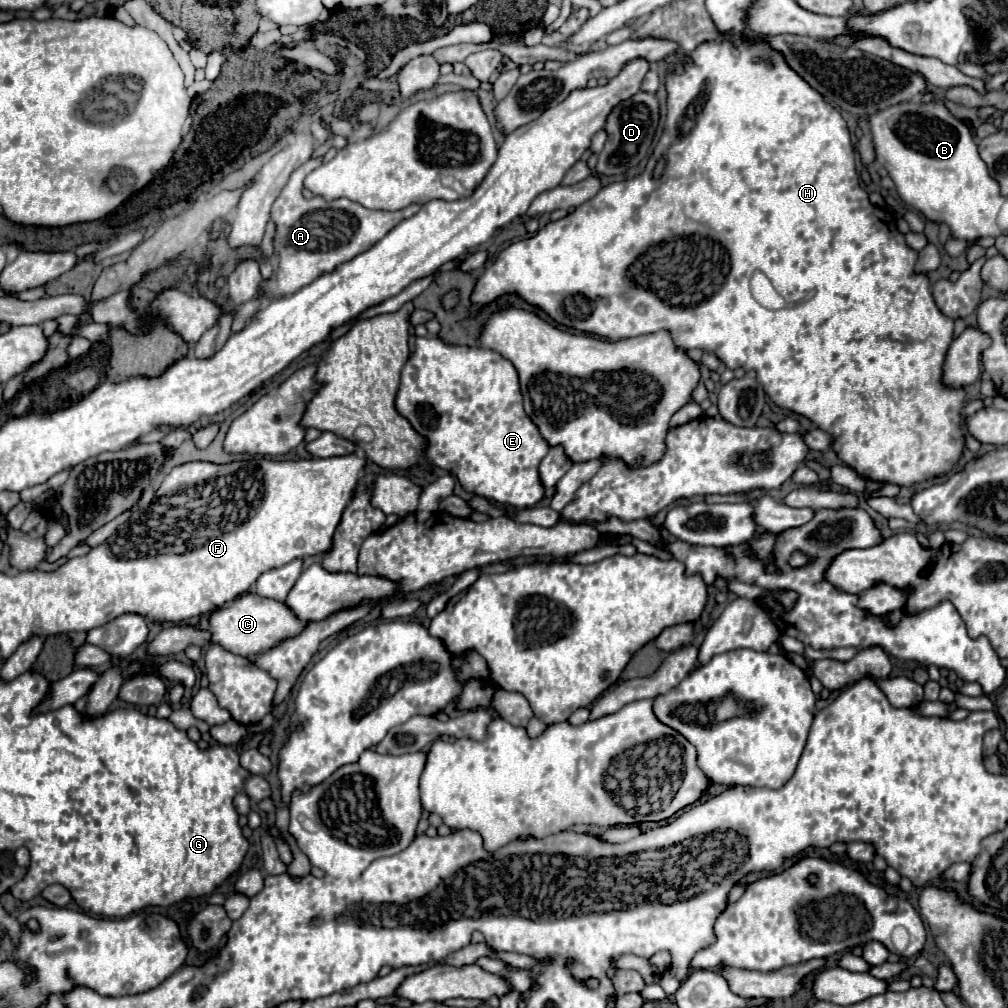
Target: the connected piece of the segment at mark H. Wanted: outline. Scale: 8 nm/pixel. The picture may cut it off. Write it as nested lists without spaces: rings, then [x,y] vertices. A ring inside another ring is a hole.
[[[738,38],[722,42],[704,42],[690,56],[696,64],[686,64],[682,74],[666,78],[666,126],[660,142],[656,144],[646,164],[646,170],[632,180],[612,182],[604,186],[594,196],[594,202],[590,200],[588,204],[582,204],[568,216],[548,222],[544,228],[538,230],[538,234],[526,240],[512,242],[508,248],[504,248],[478,278],[470,294],[470,316],[476,318],[488,304],[496,302],[500,296],[514,294],[530,306],[544,310],[552,320],[562,326],[586,330],[608,340],[624,340],[652,334],[658,330],[670,330],[676,344],[684,350],[702,348],[706,352],[714,352],[726,364],[726,368],[744,368],[746,372],[756,370],[758,382],[764,386],[770,400],[780,408],[806,416],[808,420],[818,424],[818,428],[828,432],[834,438],[832,450],[864,480],[914,486],[924,480],[932,480],[952,472],[962,460],[966,448],[964,438],[968,434],[962,416],[966,390],[946,386],[942,380],[946,350],[954,338],[954,320],[944,316],[940,308],[936,308],[928,276],[914,272],[918,252],[904,242],[904,234],[900,234],[900,230],[896,228],[894,216],[888,210],[870,204],[868,192],[860,186],[854,148],[844,118],[810,84],[806,84],[792,68],[788,68],[780,52],[772,50],[764,42],[740,42]],[[754,272],[766,274],[774,284],[776,292],[790,306],[780,310],[768,310],[760,306],[750,290],[750,280]],[[624,294],[628,294],[630,298],[626,300]]]

